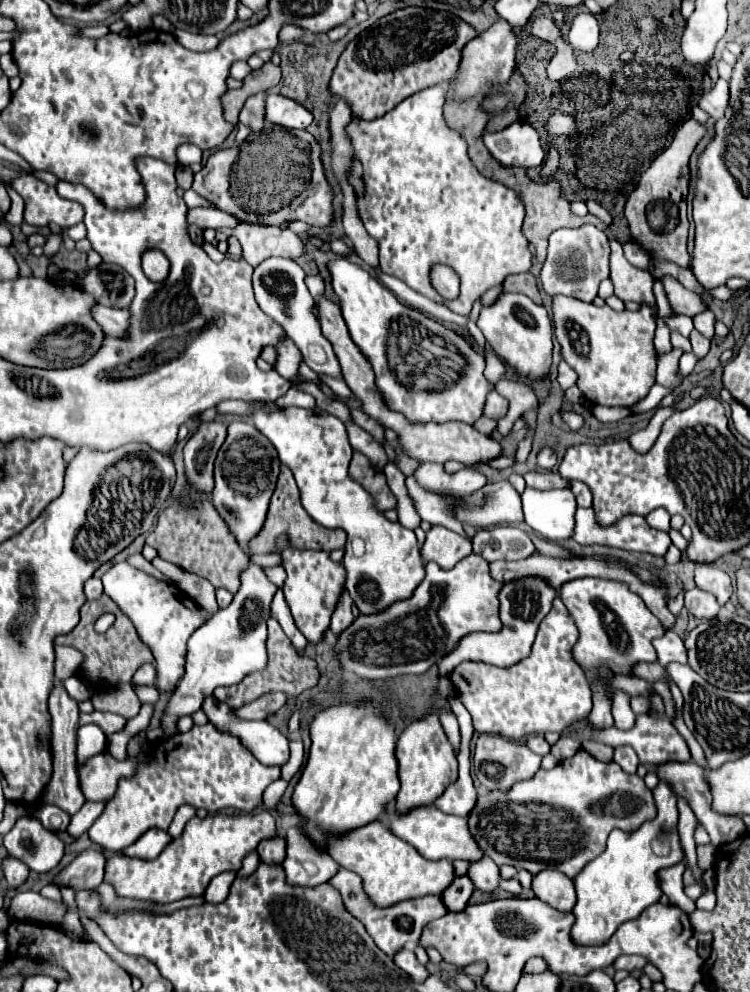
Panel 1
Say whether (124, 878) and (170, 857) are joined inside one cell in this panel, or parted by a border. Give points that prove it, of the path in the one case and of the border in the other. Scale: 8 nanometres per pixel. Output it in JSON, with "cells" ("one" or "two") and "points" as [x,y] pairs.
{"cells":"one","points":[[144,869],[163,872]]}

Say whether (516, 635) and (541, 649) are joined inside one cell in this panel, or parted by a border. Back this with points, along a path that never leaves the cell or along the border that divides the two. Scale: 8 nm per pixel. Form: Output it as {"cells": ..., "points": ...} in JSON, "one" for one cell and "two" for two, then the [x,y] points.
{"cells":"two","points":[[449,677],[451,672],[463,662],[478,662],[506,668],[528,657],[535,641],[539,624],[551,611],[554,599],[558,595]]}

